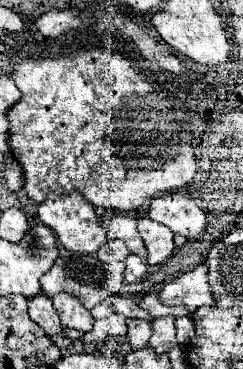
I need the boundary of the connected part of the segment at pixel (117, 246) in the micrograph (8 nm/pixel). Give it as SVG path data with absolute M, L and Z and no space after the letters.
M108 240L100 250L98 250L98 256L104 260L104 262L116 262L116 260L124 260L128 256L128 248L122 240Z

